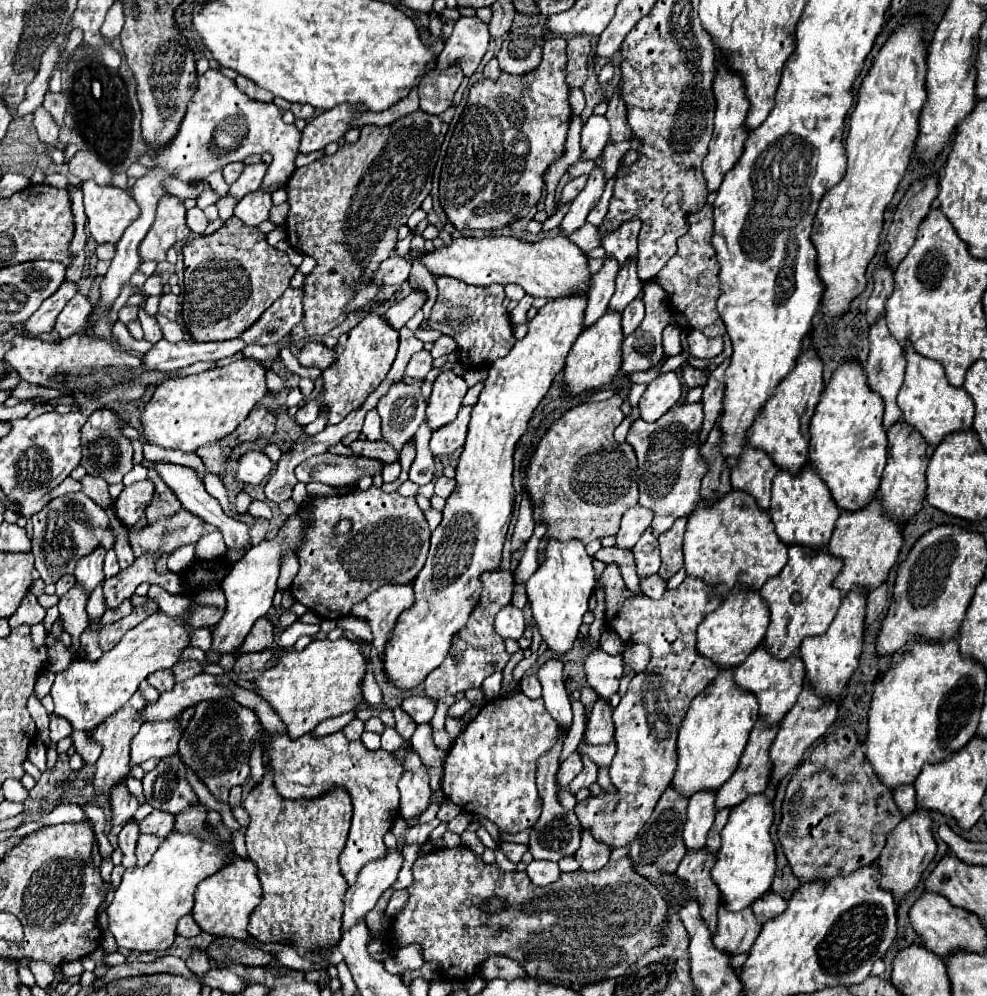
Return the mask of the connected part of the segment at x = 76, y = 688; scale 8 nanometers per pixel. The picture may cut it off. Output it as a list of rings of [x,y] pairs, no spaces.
[[[155,613],[155,615],[147,617],[137,627],[127,631],[123,635],[123,639],[111,651],[105,651],[97,661],[77,659],[71,663],[71,667],[67,667],[67,671],[55,673],[57,677],[51,687],[51,697],[55,701],[55,713],[69,719],[69,723],[77,731],[93,731],[95,727],[99,727],[99,723],[103,723],[103,719],[111,717],[115,711],[119,711],[131,699],[131,695],[137,691],[139,683],[149,673],[159,671],[159,669],[171,669],[187,645],[189,645],[187,627],[179,619],[171,619],[165,613]]]

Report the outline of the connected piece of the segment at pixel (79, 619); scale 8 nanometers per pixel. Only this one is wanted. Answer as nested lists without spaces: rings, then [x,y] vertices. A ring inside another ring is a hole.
[[[75,587],[69,589],[57,603],[59,607],[59,615],[63,619],[63,627],[67,633],[71,633],[73,637],[73,649],[77,649],[79,645],[79,635],[85,631],[87,627],[87,611],[85,611],[85,605],[87,605],[87,591],[83,591],[81,587]]]

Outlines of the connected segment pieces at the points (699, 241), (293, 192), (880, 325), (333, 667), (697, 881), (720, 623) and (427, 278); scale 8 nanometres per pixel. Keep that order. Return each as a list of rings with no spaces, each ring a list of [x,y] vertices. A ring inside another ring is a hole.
[[[705,205],[699,213],[691,215],[689,219],[689,231],[677,239],[677,253],[669,259],[669,263],[657,273],[655,281],[667,291],[671,305],[685,313],[689,319],[689,325],[693,329],[703,331],[707,337],[719,337],[725,333],[725,325],[715,309],[715,303],[721,295],[719,291],[719,263],[715,259],[715,251],[711,247],[711,235],[713,235],[713,209],[711,205]]]
[[[455,105],[443,111],[443,115],[415,111],[413,115],[405,115],[387,127],[361,127],[361,137],[357,143],[345,143],[335,155],[325,155],[305,167],[295,169],[287,181],[287,201],[291,205],[287,215],[287,239],[291,247],[317,259],[317,267],[305,277],[305,319],[291,331],[295,341],[325,335],[329,329],[341,325],[351,311],[373,301],[379,287],[371,283],[371,277],[379,263],[395,253],[397,229],[407,223],[409,215],[431,193],[433,169],[453,115]]]
[[[877,319],[871,327],[869,327],[869,357],[867,357],[867,379],[869,379],[869,387],[873,391],[877,391],[883,399],[885,399],[885,415],[883,415],[883,427],[889,429],[893,423],[897,423],[901,419],[901,411],[895,403],[897,399],[897,391],[903,383],[903,375],[905,375],[905,357],[903,357],[903,347],[899,345],[899,341],[887,331],[887,321]]]
[[[341,637],[337,641],[329,641],[329,639],[313,641],[301,653],[295,653],[295,651],[285,653],[275,667],[271,667],[263,675],[255,677],[259,695],[265,701],[269,701],[269,705],[279,713],[279,717],[287,725],[291,739],[299,739],[299,737],[311,733],[317,727],[317,723],[343,715],[343,713],[349,713],[349,711],[355,711],[363,703],[363,679],[367,673],[367,659],[361,649],[363,645],[367,645],[367,641],[351,641],[347,637]]]
[[[701,847],[699,851],[687,851],[685,859],[677,867],[677,875],[687,881],[689,895],[695,897],[703,911],[703,919],[707,921],[711,933],[715,933],[717,925],[717,909],[719,909],[719,889],[715,889],[715,881],[711,879],[711,867],[715,865],[715,853]]]
[[[739,585],[725,597],[725,601],[703,619],[697,629],[697,647],[699,653],[707,655],[719,667],[737,667],[747,659],[747,655],[759,647],[765,639],[765,631],[769,625],[769,607],[761,593],[755,587],[741,589]]]
[[[415,259],[412,263],[412,269],[408,278],[408,283],[413,289],[419,287],[424,288],[428,294],[428,299],[422,308],[424,319],[420,324],[420,328],[423,328],[425,321],[427,321],[427,319],[430,317],[431,309],[435,304],[438,295],[435,278],[433,275],[431,275],[431,273],[429,273],[429,271],[427,271],[419,259]]]

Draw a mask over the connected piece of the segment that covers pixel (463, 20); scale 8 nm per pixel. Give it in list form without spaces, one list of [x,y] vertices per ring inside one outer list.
[[[459,17],[451,37],[437,57],[437,69],[447,69],[451,63],[459,63],[465,75],[473,75],[487,51],[489,39],[491,35],[483,21],[477,17]]]

